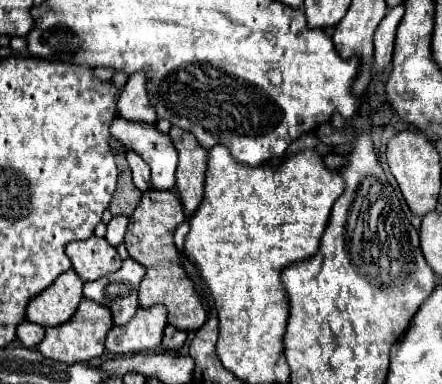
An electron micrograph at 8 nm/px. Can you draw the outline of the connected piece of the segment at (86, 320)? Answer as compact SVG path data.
M84 298L80 302L78 310L74 312L74 316L68 322L44 330L44 340L36 348L38 348L38 352L42 352L42 356L48 356L50 360L56 360L56 362L64 362L64 364L88 362L88 360L96 358L96 356L102 356L104 338L106 338L110 328L112 328L110 310Z

